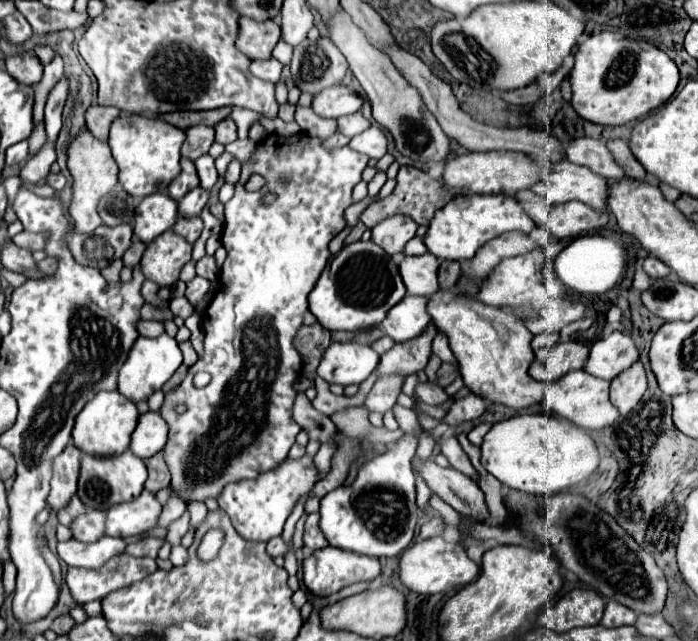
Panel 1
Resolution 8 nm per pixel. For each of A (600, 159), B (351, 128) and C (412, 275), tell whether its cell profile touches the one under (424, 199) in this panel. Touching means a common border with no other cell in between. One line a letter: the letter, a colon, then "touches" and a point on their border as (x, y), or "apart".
A: apart
B: apart
C: apart

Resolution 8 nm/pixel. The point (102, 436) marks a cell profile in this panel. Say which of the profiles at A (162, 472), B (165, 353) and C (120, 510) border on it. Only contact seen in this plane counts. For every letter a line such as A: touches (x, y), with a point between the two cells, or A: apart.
A: apart
B: touches (126, 398)
C: apart

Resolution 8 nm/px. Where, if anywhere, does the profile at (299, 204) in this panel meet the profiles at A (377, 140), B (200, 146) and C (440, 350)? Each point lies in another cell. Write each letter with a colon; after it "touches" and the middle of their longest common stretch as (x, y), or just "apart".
A: touches (358, 151)
B: apart
C: apart

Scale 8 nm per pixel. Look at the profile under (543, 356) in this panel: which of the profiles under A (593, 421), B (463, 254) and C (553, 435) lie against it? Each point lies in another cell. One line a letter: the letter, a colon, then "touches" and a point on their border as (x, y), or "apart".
A: touches (564, 375)
B: apart
C: apart

